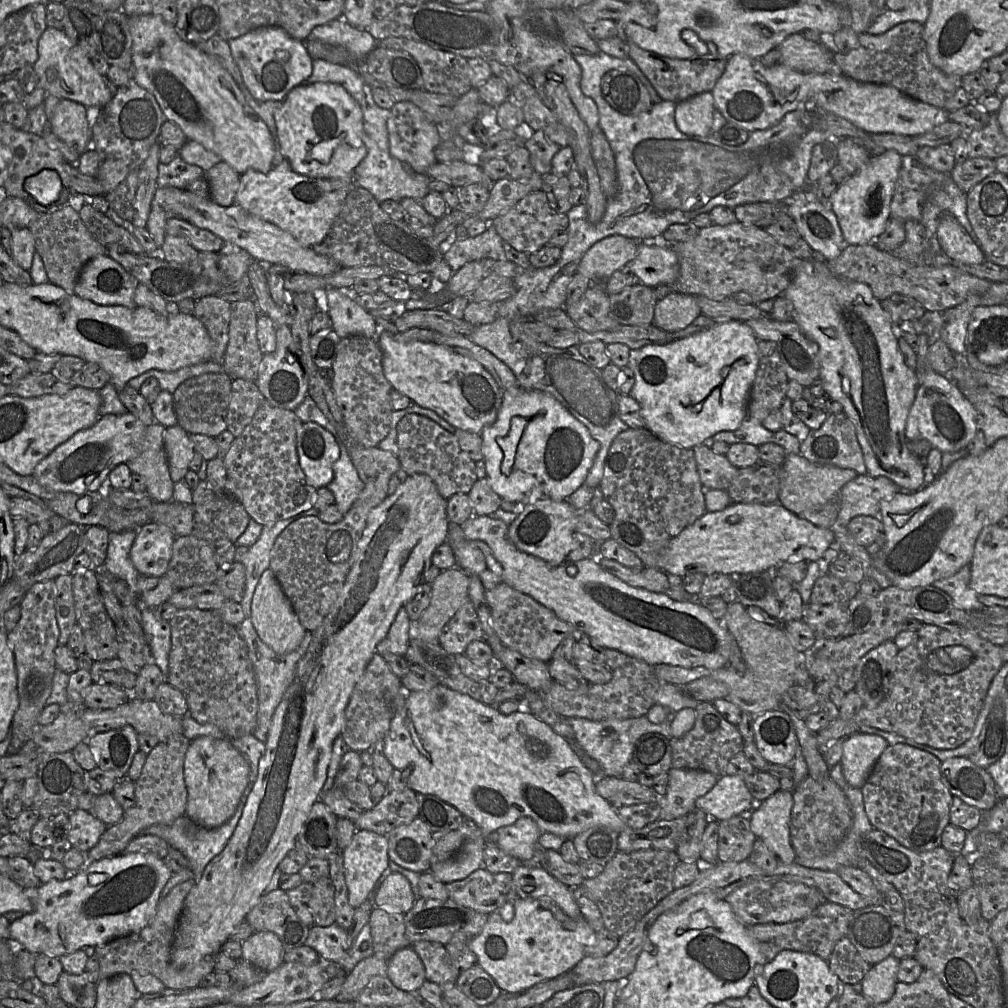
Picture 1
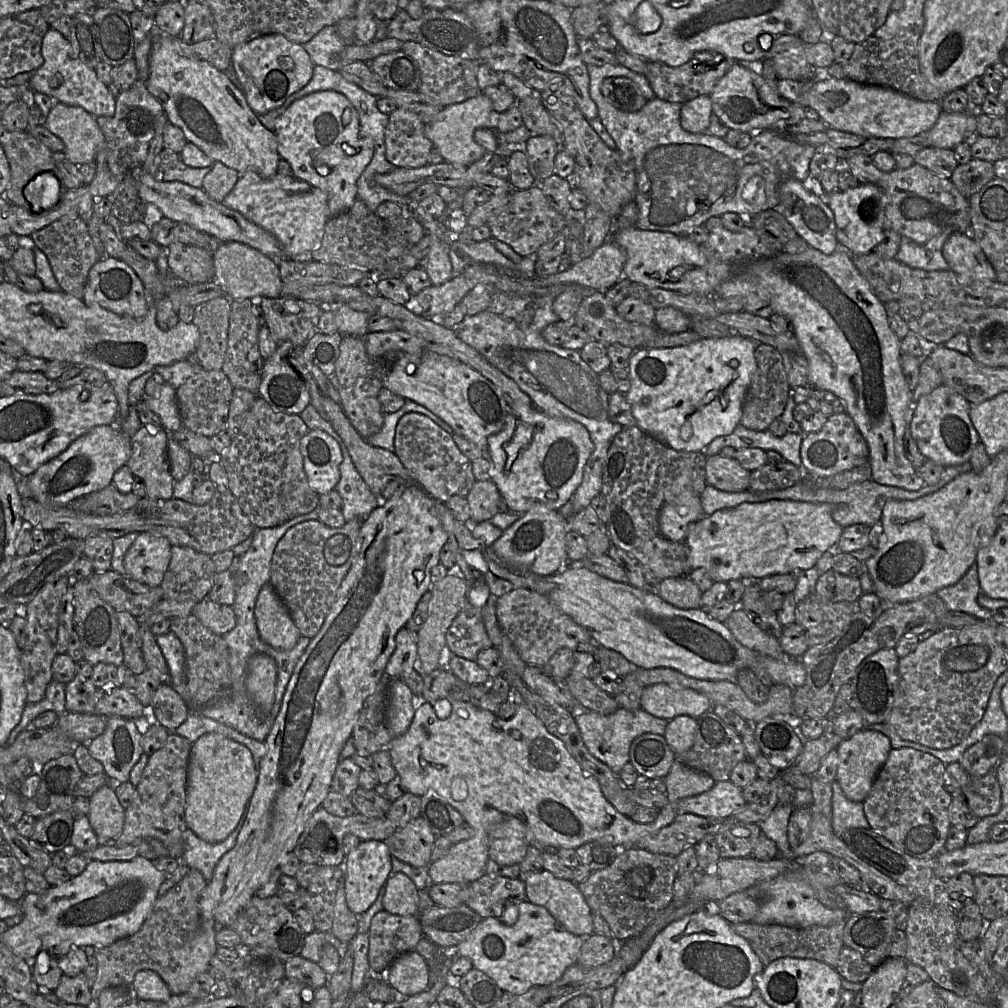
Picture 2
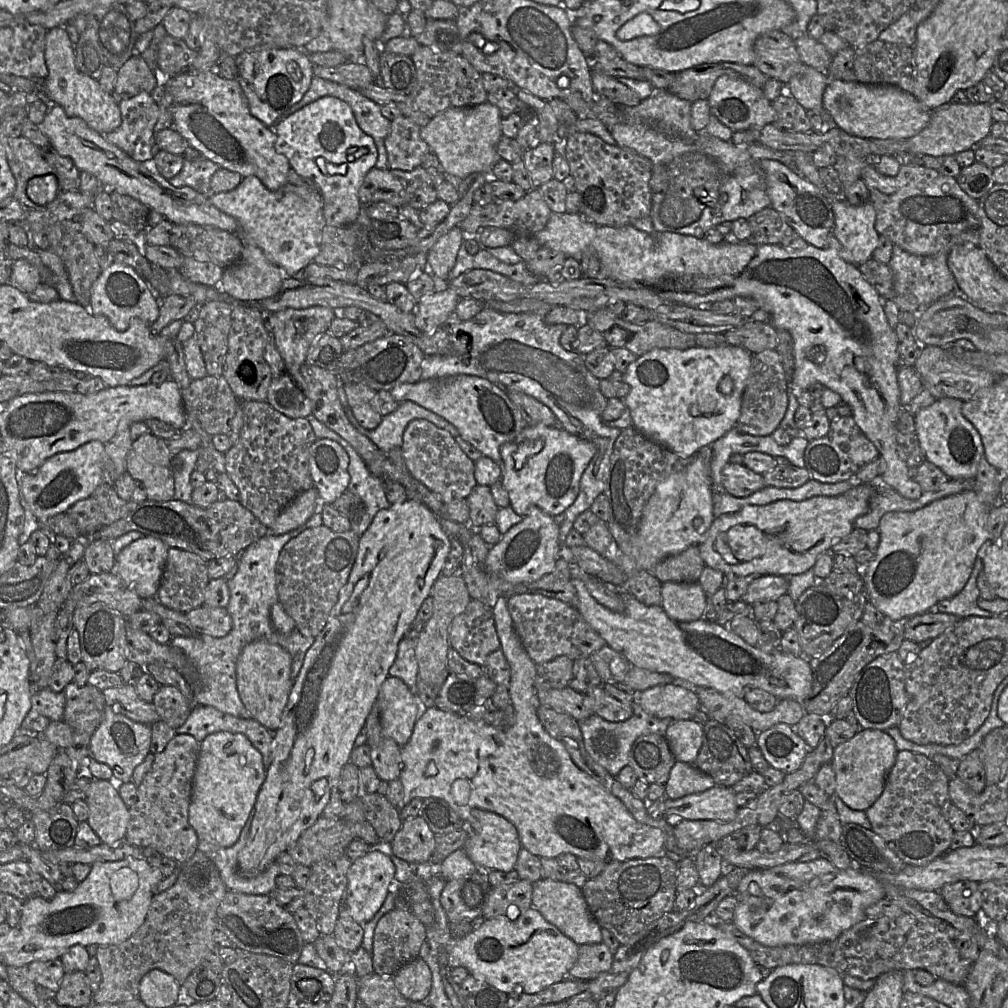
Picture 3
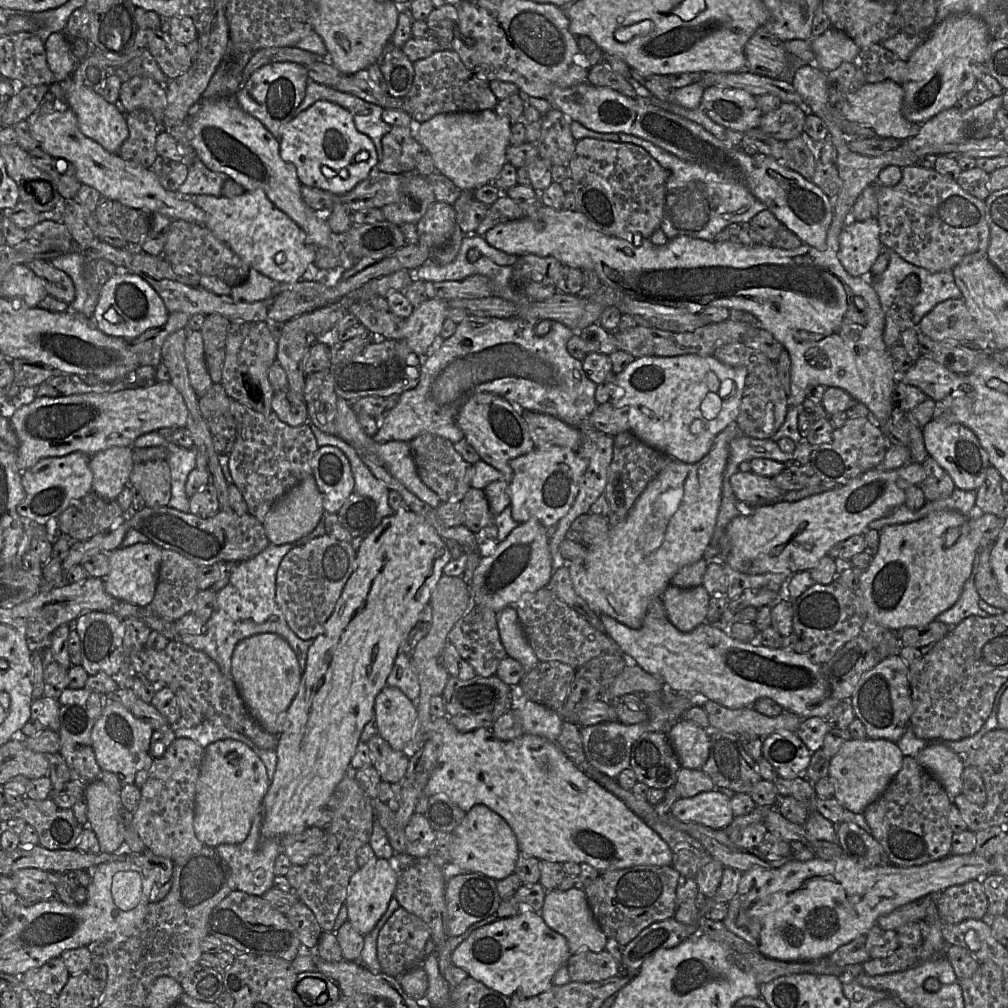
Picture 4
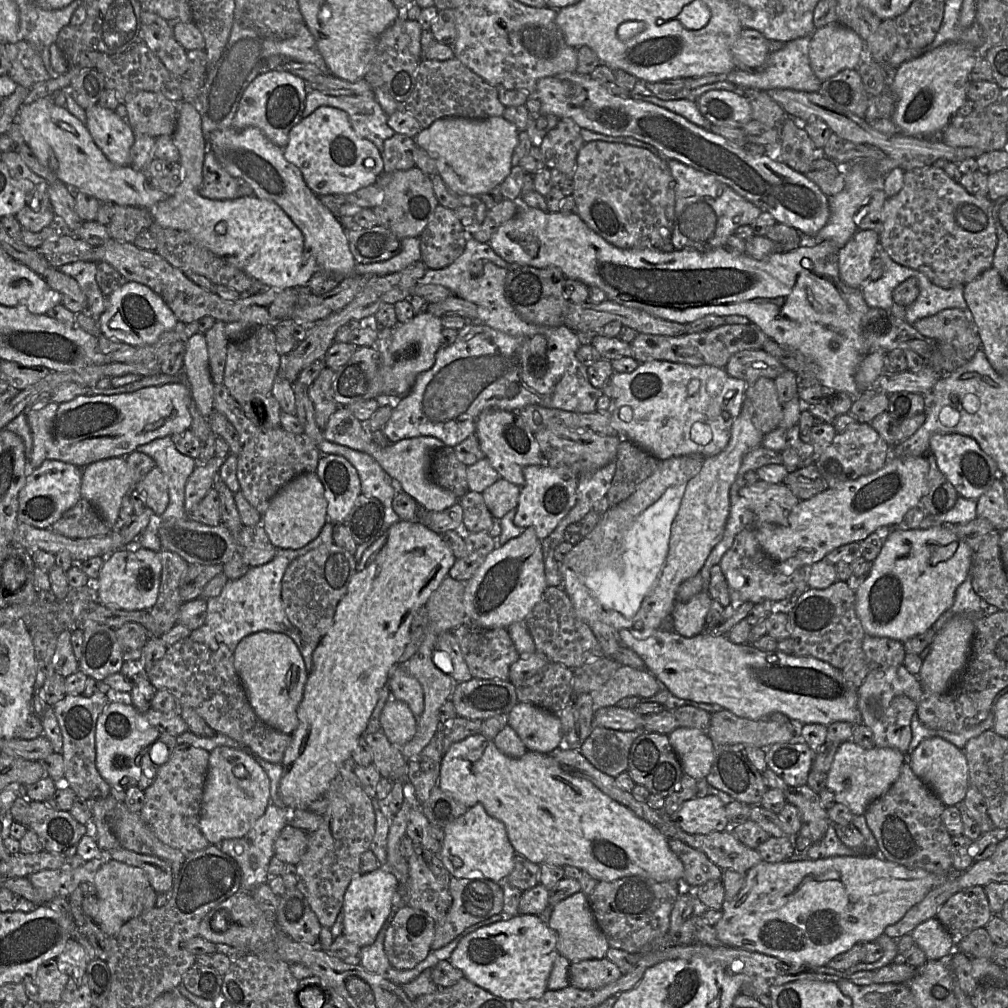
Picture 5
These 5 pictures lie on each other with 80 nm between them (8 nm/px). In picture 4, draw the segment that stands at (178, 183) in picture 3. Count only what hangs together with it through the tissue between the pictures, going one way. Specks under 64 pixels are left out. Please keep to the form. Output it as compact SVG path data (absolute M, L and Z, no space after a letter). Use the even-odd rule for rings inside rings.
M197 156L188 165L185 181L178 188L178 193L183 196L211 195L222 196L221 190L228 175L209 169Z

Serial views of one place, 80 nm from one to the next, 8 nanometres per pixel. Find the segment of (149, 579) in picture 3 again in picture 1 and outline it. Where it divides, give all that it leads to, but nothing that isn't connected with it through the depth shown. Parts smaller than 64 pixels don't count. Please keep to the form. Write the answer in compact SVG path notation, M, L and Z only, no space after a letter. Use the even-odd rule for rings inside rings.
M147 523L140 527L130 550L130 559L137 572L148 577L165 575L175 539L176 536L163 524Z

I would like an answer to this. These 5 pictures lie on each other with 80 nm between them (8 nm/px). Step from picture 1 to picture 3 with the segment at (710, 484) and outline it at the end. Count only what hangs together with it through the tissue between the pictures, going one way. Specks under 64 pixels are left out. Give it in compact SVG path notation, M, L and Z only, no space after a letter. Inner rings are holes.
M728 462L722 470L721 484L730 495L747 497L766 487L763 476L744 464Z

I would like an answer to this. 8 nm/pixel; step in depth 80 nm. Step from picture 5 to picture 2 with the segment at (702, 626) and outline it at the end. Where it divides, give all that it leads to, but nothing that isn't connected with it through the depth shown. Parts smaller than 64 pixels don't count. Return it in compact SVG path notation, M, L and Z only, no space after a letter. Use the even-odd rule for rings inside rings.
M688 576L661 580L658 594L664 601L680 609L701 607L702 592Z

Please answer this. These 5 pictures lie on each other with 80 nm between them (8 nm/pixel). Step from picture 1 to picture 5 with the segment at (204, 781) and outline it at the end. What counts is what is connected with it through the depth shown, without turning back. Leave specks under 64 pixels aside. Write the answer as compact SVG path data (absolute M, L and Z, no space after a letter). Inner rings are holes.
M227 746L217 747L209 753L200 811L200 829L210 844L219 845L226 839L244 837L265 813L270 802L270 779L264 769L252 757L241 750Z

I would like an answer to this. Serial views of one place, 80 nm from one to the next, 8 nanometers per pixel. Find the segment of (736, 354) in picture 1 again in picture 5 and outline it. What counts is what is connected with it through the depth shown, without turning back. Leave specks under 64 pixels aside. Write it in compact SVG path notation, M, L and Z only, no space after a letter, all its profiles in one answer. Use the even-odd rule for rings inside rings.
M669 361L640 363L631 373L614 372L611 376L614 398L610 399L612 426L626 438L660 461L688 454L703 456L721 452L731 437L732 424L740 415L747 383L730 376L724 368L691 366Z

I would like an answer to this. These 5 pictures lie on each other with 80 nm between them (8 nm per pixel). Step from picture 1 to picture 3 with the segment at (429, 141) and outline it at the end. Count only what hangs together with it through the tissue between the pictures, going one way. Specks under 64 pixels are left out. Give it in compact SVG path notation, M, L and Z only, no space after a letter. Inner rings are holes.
M403 114L391 121L391 129L385 138L388 169L411 171L422 165L425 155L431 151L421 138L421 127Z

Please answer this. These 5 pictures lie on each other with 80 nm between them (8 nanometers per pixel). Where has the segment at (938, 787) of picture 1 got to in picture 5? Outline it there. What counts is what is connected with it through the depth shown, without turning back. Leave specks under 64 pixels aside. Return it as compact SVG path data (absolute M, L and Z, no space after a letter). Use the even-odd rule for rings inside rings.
M906 761L894 784L883 796L873 801L865 812L867 824L878 843L879 855L890 862L908 868L920 868L937 875L950 873L952 871L950 853L952 836L942 820L945 808L939 797L913 772L909 762Z

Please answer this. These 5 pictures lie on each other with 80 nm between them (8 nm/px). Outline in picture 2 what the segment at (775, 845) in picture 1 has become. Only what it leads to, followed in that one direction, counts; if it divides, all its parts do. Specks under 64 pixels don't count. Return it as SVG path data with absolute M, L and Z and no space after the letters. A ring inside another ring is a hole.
M778 804L767 819L757 823L761 832L776 843L780 856L791 855L792 849L788 841L788 823L793 810L793 804Z

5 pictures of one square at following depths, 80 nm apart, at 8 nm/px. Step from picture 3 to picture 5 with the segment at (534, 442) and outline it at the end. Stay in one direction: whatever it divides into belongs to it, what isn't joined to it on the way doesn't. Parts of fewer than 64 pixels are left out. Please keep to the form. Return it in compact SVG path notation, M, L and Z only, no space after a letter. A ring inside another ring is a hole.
M545 463L523 469L524 485L520 489L514 524L534 527L539 539L547 538L575 506L577 501L578 477L570 471L552 468Z

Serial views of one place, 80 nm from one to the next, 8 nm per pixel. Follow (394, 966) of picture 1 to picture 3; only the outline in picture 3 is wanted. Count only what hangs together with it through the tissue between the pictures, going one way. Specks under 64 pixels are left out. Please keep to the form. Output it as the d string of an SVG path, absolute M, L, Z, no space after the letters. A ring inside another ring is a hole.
M419 956L403 965L393 974L395 986L412 1001L425 1002L432 985L432 974L427 963Z

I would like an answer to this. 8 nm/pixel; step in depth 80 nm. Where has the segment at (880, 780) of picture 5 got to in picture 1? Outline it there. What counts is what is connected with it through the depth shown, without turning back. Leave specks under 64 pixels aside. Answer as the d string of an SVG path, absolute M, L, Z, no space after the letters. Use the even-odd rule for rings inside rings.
M858 732L847 737L844 740L841 759L847 783L861 789L888 745L888 742L878 735Z

